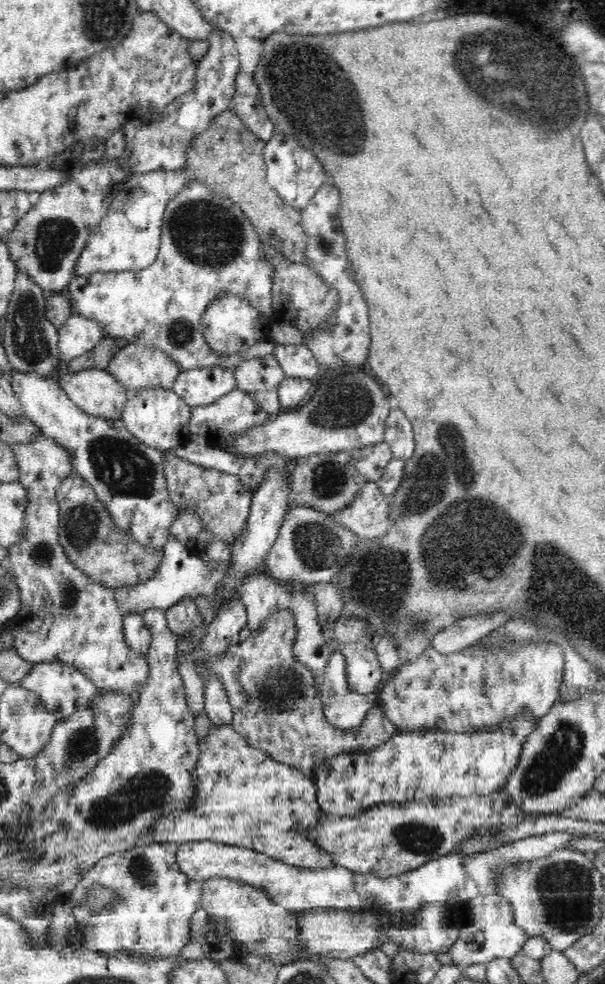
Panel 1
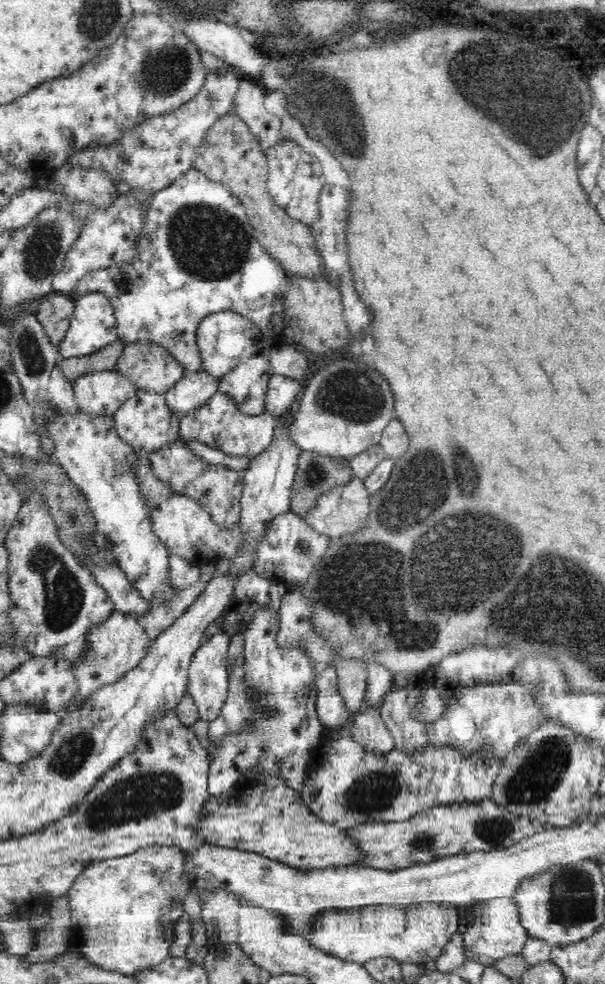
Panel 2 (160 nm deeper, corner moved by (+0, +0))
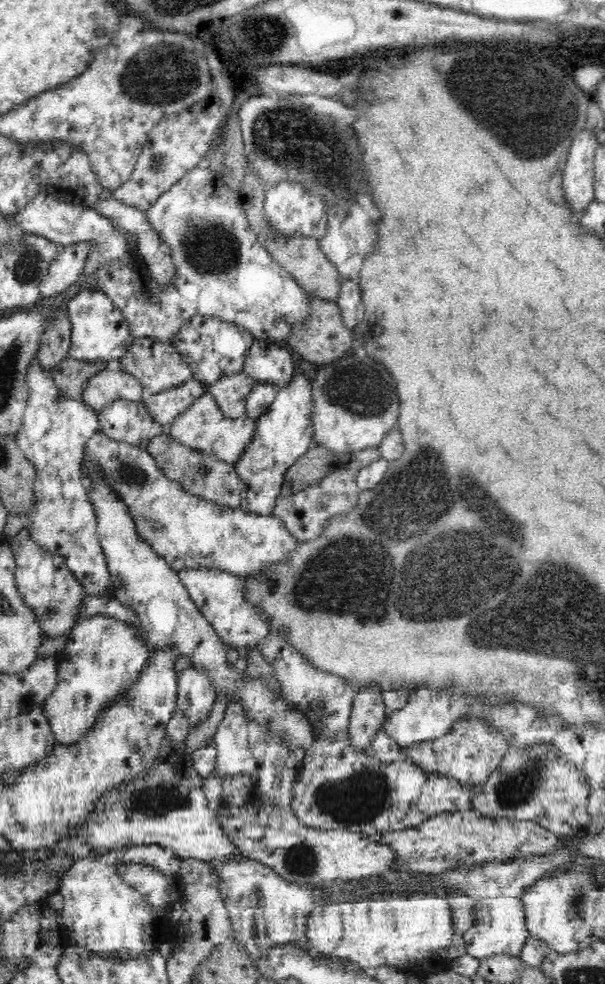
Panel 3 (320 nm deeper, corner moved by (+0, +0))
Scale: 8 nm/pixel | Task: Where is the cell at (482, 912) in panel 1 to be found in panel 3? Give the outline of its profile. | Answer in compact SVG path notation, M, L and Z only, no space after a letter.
M496 897L476 902L475 923L466 934L467 953L478 960L498 955L519 957L524 943L529 939L520 897Z

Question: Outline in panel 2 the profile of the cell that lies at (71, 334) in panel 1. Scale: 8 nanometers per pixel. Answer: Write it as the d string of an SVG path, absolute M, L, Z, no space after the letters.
M90 293L82 298L74 298L74 304L75 310L70 318L70 326L58 346L64 359L92 354L118 339L115 332L114 309L104 293Z

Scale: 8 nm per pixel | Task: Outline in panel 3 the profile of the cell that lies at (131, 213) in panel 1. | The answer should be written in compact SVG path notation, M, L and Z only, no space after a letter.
M88 242L74 243L62 247L50 262L50 272L40 282L41 296L54 296L78 282L84 275L88 258L92 256L92 245Z

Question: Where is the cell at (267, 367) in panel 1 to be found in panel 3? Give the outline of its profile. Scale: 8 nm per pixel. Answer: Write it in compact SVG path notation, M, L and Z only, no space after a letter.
M240 371L238 374L222 378L210 386L207 392L217 401L227 418L236 419L246 416L250 394L258 384L259 381L252 375Z

